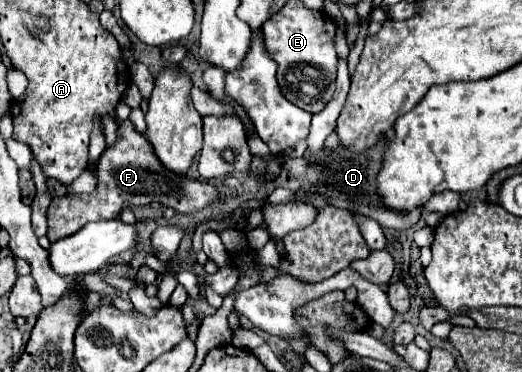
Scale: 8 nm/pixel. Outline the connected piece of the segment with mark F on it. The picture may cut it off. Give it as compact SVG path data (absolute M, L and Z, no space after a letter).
M130 119L122 121L118 127L118 139L108 147L98 163L98 187L92 195L70 195L54 197L48 207L48 239L58 241L82 229L90 221L114 219L120 215L122 207L128 205L150 205L158 201L162 207L172 207L178 213L198 213L204 207L222 201L218 189L206 181L190 179L188 175L172 175L170 169L162 167L160 159L154 155L150 141L136 131Z

